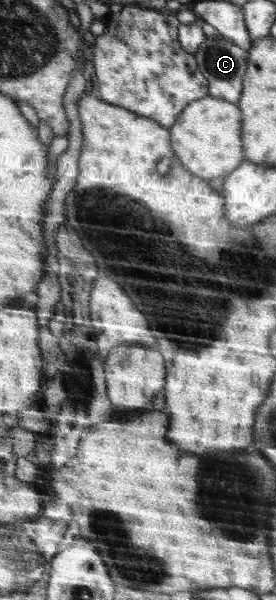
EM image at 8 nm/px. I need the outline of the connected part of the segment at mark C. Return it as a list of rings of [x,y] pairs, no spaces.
[[[226,36],[208,37],[197,54],[204,76],[211,82],[211,94],[234,103],[243,99],[251,51]]]

